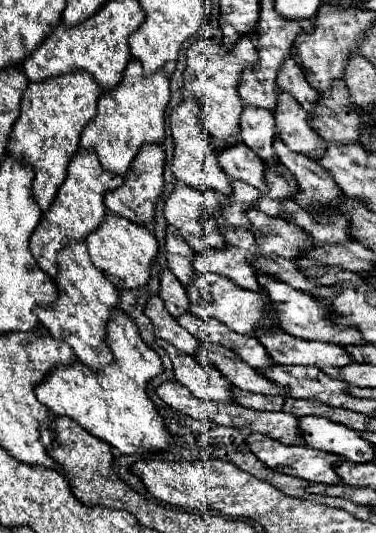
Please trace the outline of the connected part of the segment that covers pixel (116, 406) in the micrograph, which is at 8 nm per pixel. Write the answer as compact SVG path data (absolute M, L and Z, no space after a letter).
M115 309L113 317L107 325L109 331L109 347L115 355L115 361L111 365L107 365L101 373L91 371L89 367L85 367L83 363L73 363L73 365L61 365L57 369L53 369L53 373L49 373L49 377L37 385L35 395L37 399L53 413L53 415L61 415L61 417L71 417L73 421L77 421L85 431L89 431L93 437L99 437L103 441L107 441L113 449L117 449L121 455L135 455L135 449L143 449L143 451L169 451L171 447L171 439L175 439L171 435L171 431L167 429L165 419L157 413L155 403L149 399L147 395L147 383L153 377L159 377L163 373L163 365L161 365L161 357L141 339L137 325L121 311Z

